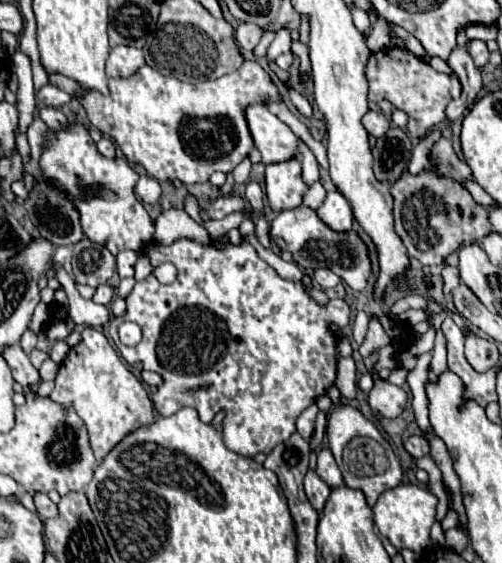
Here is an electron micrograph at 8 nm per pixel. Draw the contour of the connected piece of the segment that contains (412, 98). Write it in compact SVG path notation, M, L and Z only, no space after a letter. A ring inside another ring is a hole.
M383 48L369 56L367 62L367 82L369 82L369 100L389 100L395 108L407 112L409 116L409 134L413 138L423 138L429 128L439 126L445 120L445 108L451 100L461 95L461 84L457 76L439 74L427 62L413 56L401 48Z

